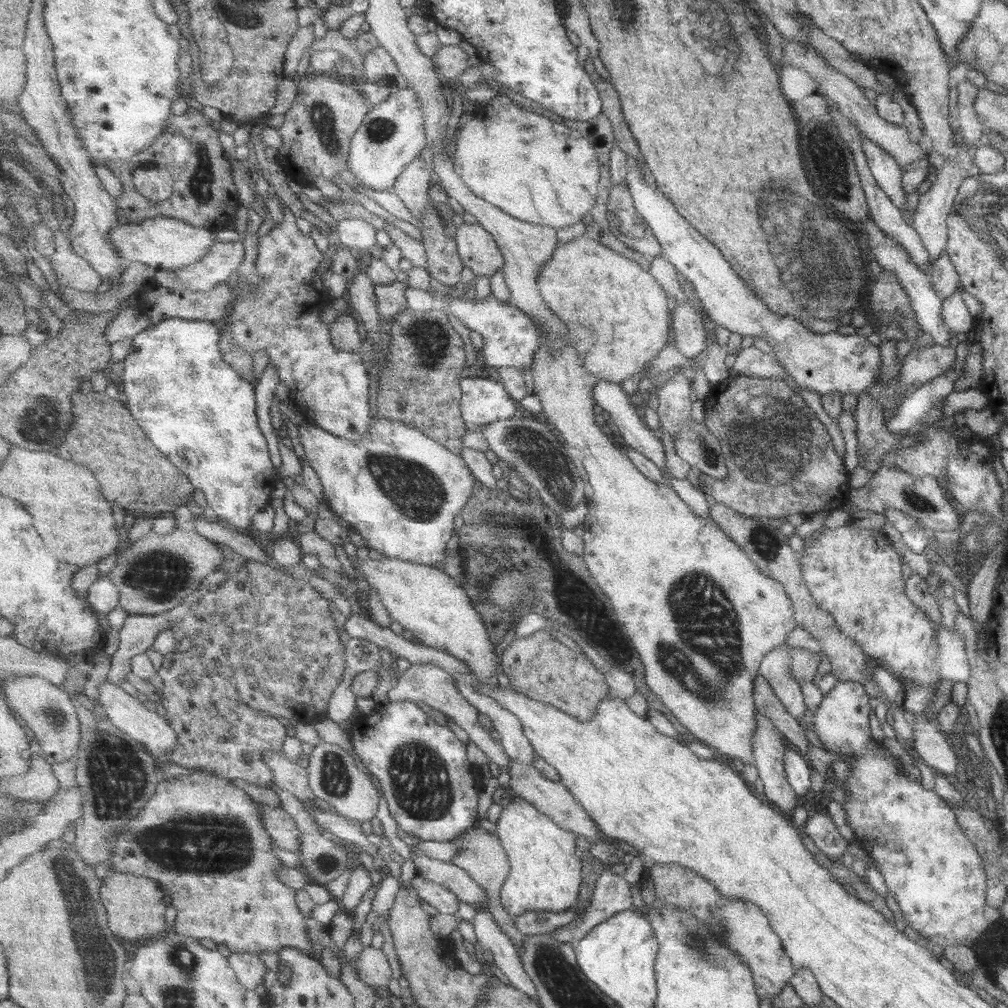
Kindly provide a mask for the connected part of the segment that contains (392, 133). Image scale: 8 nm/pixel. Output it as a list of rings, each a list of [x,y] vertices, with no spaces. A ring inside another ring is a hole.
[[[413,89],[392,93],[380,105],[372,107],[351,145],[350,166],[360,184],[372,190],[394,190],[397,180],[416,159],[427,150],[425,113],[421,100]]]

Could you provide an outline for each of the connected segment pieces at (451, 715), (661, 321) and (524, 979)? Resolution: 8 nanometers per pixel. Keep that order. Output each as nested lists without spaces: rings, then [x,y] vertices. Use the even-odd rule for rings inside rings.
[[[430,662],[428,664],[417,664],[412,666],[403,674],[400,674],[400,682],[389,693],[393,702],[412,700],[418,704],[425,703],[434,709],[438,709],[449,719],[453,719],[471,738],[471,742],[476,742],[496,764],[503,769],[510,769],[513,758],[506,752],[505,746],[496,740],[490,731],[480,722],[481,713],[474,704],[467,700],[467,697],[460,691],[455,675],[442,666]]]
[[[582,235],[559,243],[558,250],[554,251],[554,258],[546,263],[546,268],[542,271],[541,290],[550,307],[566,324],[582,327],[590,325],[592,332],[598,333],[596,346],[588,355],[582,356],[582,363],[601,379],[622,384],[632,374],[646,371],[646,365],[656,360],[664,346],[669,344],[673,318],[669,313],[668,292],[664,286],[638,261],[633,261],[594,237]]]
[[[478,908],[474,926],[481,946],[493,952],[495,964],[508,976],[511,984],[540,1001],[540,991],[525,969],[514,940],[503,932],[491,910]]]

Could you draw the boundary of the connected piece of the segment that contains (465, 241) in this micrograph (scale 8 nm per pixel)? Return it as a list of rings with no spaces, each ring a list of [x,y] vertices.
[[[481,223],[461,225],[457,229],[457,241],[464,265],[471,268],[478,278],[490,278],[506,266],[501,246]]]

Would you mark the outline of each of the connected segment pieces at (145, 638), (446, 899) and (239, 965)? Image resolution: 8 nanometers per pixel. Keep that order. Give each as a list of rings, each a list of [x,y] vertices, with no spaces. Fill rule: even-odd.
[[[194,594],[178,608],[160,614],[160,616],[142,616],[142,613],[130,613],[124,629],[120,631],[120,646],[113,655],[113,667],[108,680],[116,685],[124,686],[129,672],[133,672],[135,656],[149,651],[156,643],[158,636],[165,631],[174,630],[174,626],[194,609],[194,604],[202,598],[202,594]]]
[[[417,875],[410,884],[416,887],[418,894],[438,911],[455,916],[458,914],[462,899],[450,888],[429,880],[423,875]]]
[[[232,952],[229,959],[242,983],[250,990],[256,990],[260,984],[265,984],[266,974],[269,974],[270,968],[261,955]]]

